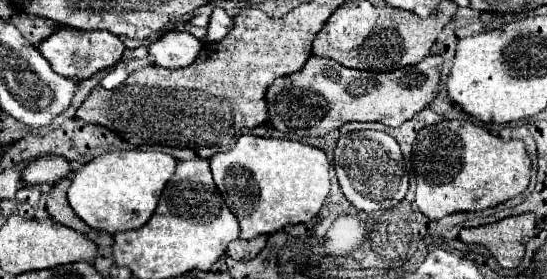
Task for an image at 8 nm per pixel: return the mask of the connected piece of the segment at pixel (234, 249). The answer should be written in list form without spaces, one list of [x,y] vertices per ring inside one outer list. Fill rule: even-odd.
[[[259,235],[259,237],[255,237],[255,239],[249,239],[249,241],[235,239],[235,241],[229,245],[227,253],[229,253],[233,259],[237,259],[237,261],[253,259],[253,257],[257,257],[259,251],[265,247],[265,241],[267,241],[267,237],[263,237],[263,235]]]

